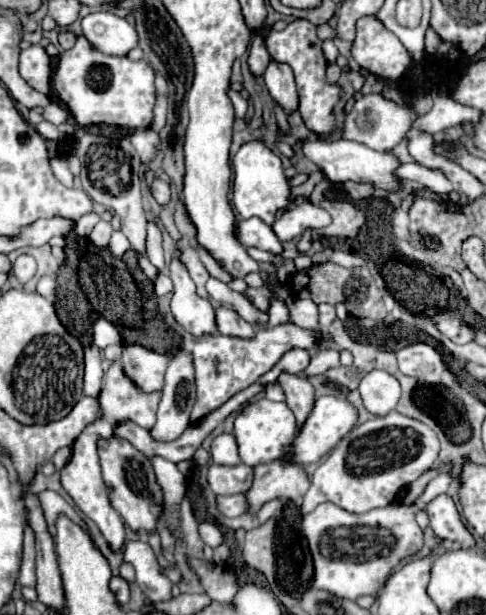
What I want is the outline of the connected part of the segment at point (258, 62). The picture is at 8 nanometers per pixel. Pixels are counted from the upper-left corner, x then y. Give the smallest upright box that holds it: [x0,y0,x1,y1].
[247,35,271,77]

